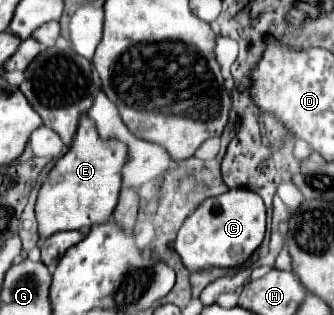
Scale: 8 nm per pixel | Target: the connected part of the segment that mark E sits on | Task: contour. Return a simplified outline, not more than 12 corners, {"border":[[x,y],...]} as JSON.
{"border":[[88,115],[38,193],[40,245],[110,219],[126,143]]}

